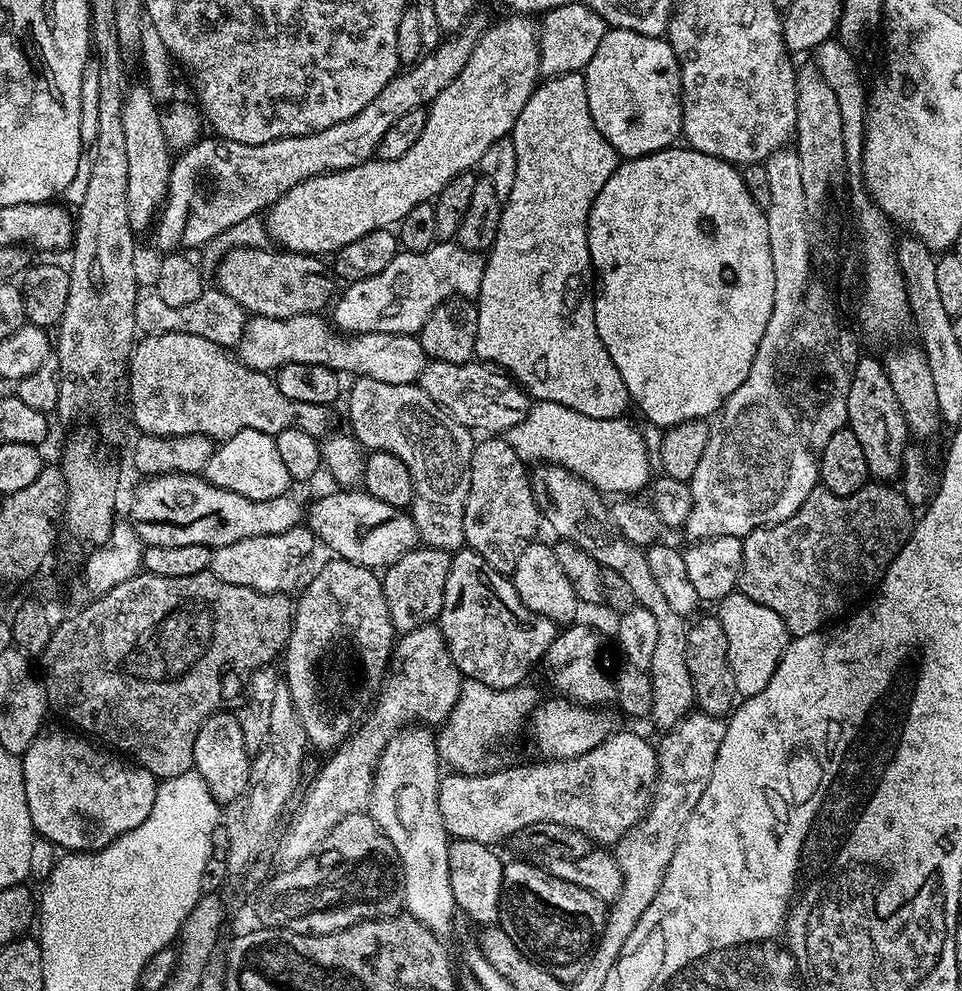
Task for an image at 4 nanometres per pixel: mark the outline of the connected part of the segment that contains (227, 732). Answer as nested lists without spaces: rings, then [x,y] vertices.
[[[224,711],[212,713],[199,728],[198,738],[194,738],[192,763],[195,775],[200,776],[202,782],[206,782],[210,794],[221,806],[233,804],[244,793],[252,769],[250,754],[242,738],[242,726],[239,725],[235,713]]]

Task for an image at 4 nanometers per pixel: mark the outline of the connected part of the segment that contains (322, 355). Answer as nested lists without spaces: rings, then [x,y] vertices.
[[[320,314],[295,316],[285,320],[252,316],[238,345],[238,359],[246,366],[259,372],[271,373],[273,370],[279,370],[284,364],[321,364],[327,368],[335,368],[341,374],[352,372],[353,377],[378,378],[378,382],[390,382],[394,386],[416,384],[426,363],[424,351],[415,335],[407,336],[401,332],[371,332],[361,336],[348,335],[334,330],[333,325]]]

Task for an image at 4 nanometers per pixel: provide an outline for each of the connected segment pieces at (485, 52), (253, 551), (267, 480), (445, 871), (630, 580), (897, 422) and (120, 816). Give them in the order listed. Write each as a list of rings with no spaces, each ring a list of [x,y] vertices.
[[[508,14],[505,20],[500,20],[497,24],[492,24],[483,29],[480,37],[476,40],[474,50],[470,54],[470,58],[466,58],[466,66],[462,66],[462,72],[458,74],[458,78],[454,78],[454,82],[450,82],[450,86],[446,86],[446,90],[442,90],[442,94],[438,94],[438,98],[434,98],[431,104],[427,105],[426,126],[422,126],[422,134],[418,134],[418,142],[414,142],[414,146],[410,146],[410,150],[406,150],[406,154],[402,154],[402,158],[394,158],[393,160],[377,160],[375,158],[367,160],[362,166],[354,166],[350,170],[338,170],[337,172],[327,172],[321,176],[311,176],[308,180],[303,180],[298,186],[294,186],[286,194],[282,194],[267,209],[266,232],[269,237],[272,236],[277,240],[275,243],[281,249],[289,252],[306,252],[309,256],[320,256],[328,252],[334,254],[342,246],[346,246],[350,242],[354,242],[354,238],[362,238],[362,234],[370,234],[379,228],[391,229],[393,226],[399,225],[402,218],[406,218],[406,214],[410,214],[410,210],[414,210],[414,206],[419,204],[427,204],[435,201],[436,195],[446,186],[446,182],[450,182],[458,174],[463,172],[472,172],[479,165],[482,154],[486,154],[486,149],[494,146],[494,142],[498,142],[498,138],[509,135],[514,126],[514,122],[518,118],[518,114],[522,114],[522,106],[526,106],[526,102],[530,98],[530,94],[534,91],[538,83],[540,65],[540,37],[538,35],[538,24],[531,15],[528,14]]]
[[[307,526],[291,528],[282,534],[242,538],[238,542],[230,542],[230,546],[212,549],[210,571],[222,582],[230,582],[234,586],[246,586],[259,592],[288,594],[293,591],[291,588],[296,583],[301,583],[300,571],[315,548],[318,548],[318,537]]]
[[[242,430],[223,441],[213,451],[210,462],[206,462],[202,473],[204,479],[222,490],[230,490],[234,494],[242,494],[242,498],[255,500],[273,500],[285,495],[288,487],[293,487],[290,470],[282,463],[278,455],[276,437],[262,434],[262,430]]]
[[[424,726],[405,727],[392,737],[386,750],[382,750],[378,758],[367,811],[382,830],[382,834],[390,838],[394,850],[398,850],[400,869],[404,875],[404,908],[407,915],[422,922],[435,936],[444,938],[452,928],[452,919],[458,916],[458,909],[454,902],[454,890],[450,890],[450,837],[446,826],[442,826],[442,814],[438,814],[438,786],[441,775],[442,761],[436,752],[436,737],[433,731]]]
[[[537,463],[531,469],[530,479],[534,502],[540,508],[543,523],[547,527],[549,524],[560,540],[570,541],[586,550],[586,554],[590,554],[590,558],[594,558],[604,568],[614,570],[614,574],[620,575],[630,585],[637,605],[654,614],[654,619],[658,622],[658,638],[654,645],[654,658],[650,658],[650,666],[646,670],[653,688],[650,720],[660,730],[673,728],[682,717],[693,711],[696,703],[694,682],[686,666],[689,621],[680,616],[678,610],[670,607],[654,574],[650,574],[650,562],[645,549],[631,544],[618,530],[618,526],[614,526],[609,505],[594,485],[556,464]]]
[[[861,355],[853,370],[853,384],[848,400],[848,424],[857,435],[866,456],[869,477],[880,482],[892,482],[901,475],[904,456],[910,448],[910,433],[902,406],[890,386],[888,371],[879,359]]]
[[[48,726],[48,727],[45,727],[45,728],[44,728],[44,729],[43,729],[43,730],[41,730],[41,731],[40,731],[40,732],[39,732],[39,734],[37,734],[37,735],[36,735],[36,737],[35,737],[35,738],[34,738],[34,742],[30,742],[30,746],[29,746],[29,747],[28,747],[28,748],[27,748],[27,749],[26,749],[26,751],[25,751],[25,752],[24,752],[24,755],[23,755],[23,757],[22,757],[22,772],[21,772],[21,777],[22,777],[22,783],[23,783],[23,784],[24,784],[24,785],[25,785],[25,786],[26,786],[26,802],[27,802],[27,803],[28,803],[28,805],[29,805],[29,806],[30,806],[30,818],[31,818],[31,819],[32,819],[32,827],[33,827],[33,829],[34,829],[34,831],[35,831],[35,833],[36,833],[36,835],[37,835],[37,837],[40,837],[40,838],[43,838],[43,839],[44,839],[44,836],[45,836],[45,838],[46,838],[46,839],[48,839],[48,840],[49,840],[49,842],[50,842],[50,843],[52,843],[52,844],[57,844],[57,846],[58,846],[58,847],[60,847],[60,848],[64,848],[64,849],[60,849],[60,850],[63,850],[63,851],[64,851],[64,852],[65,852],[65,853],[70,853],[70,852],[96,852],[96,851],[97,851],[97,850],[99,850],[99,848],[107,848],[107,846],[108,846],[108,844],[109,844],[109,843],[110,843],[110,842],[114,842],[114,841],[115,841],[115,840],[117,840],[117,839],[118,839],[118,837],[120,837],[120,836],[121,836],[121,835],[122,835],[122,834],[126,834],[126,833],[127,833],[127,832],[129,832],[129,831],[130,831],[130,830],[134,830],[134,826],[142,826],[142,822],[146,822],[146,814],[150,814],[150,806],[154,806],[154,794],[155,794],[155,793],[156,793],[156,785],[157,785],[157,783],[158,783],[158,781],[157,781],[157,779],[156,779],[156,777],[155,777],[155,776],[152,776],[152,775],[151,775],[151,774],[149,774],[149,772],[147,772],[147,771],[146,771],[146,769],[145,769],[145,768],[142,768],[142,767],[140,767],[140,765],[139,765],[139,764],[137,764],[137,763],[135,763],[135,762],[129,762],[129,761],[128,761],[128,760],[127,760],[127,759],[124,759],[124,758],[121,758],[121,757],[120,757],[120,756],[119,756],[119,755],[116,755],[116,754],[113,754],[113,753],[112,753],[112,752],[111,752],[111,751],[108,751],[108,750],[105,750],[105,749],[104,749],[104,748],[103,748],[103,747],[100,747],[100,746],[97,746],[97,745],[96,745],[96,744],[95,744],[95,743],[93,743],[93,741],[92,741],[92,740],[91,740],[91,739],[88,739],[88,738],[85,738],[85,737],[84,737],[84,736],[83,736],[83,735],[80,735],[80,734],[77,734],[77,733],[76,733],[76,732],[75,732],[75,731],[72,731],[72,730],[69,730],[69,729],[68,729],[68,728],[67,728],[67,727],[64,727],[64,728],[51,728],[51,726]]]

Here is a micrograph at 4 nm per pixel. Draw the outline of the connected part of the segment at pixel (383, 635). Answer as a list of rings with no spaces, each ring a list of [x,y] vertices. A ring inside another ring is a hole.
[[[332,558],[316,572],[316,577],[303,585],[304,593],[294,604],[292,633],[282,653],[282,680],[290,690],[294,710],[302,722],[307,743],[321,748],[324,754],[340,747],[356,731],[371,709],[390,668],[392,650],[398,633],[386,606],[381,577],[371,568],[363,568],[349,560]]]

